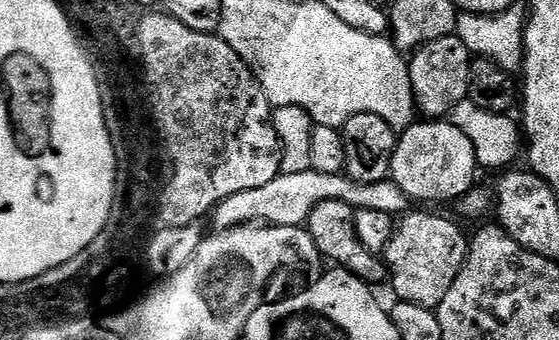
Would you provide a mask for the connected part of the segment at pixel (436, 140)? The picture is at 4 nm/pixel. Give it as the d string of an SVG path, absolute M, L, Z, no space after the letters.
M417 120L398 135L391 157L390 181L405 192L412 203L448 202L465 197L476 185L475 170L480 169L473 152L473 140L450 120Z

